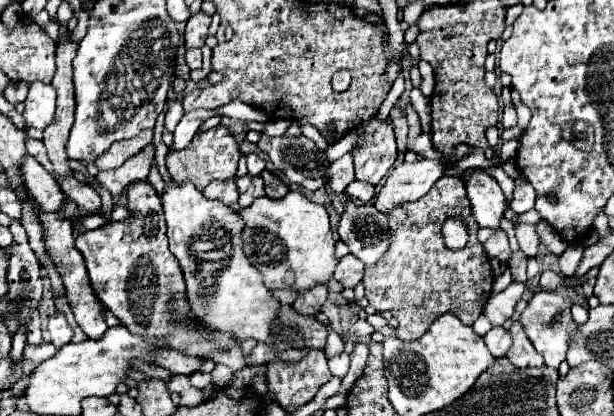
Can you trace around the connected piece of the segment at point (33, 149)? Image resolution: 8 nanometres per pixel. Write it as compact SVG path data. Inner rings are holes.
M27 138L25 144L27 144L29 156L33 156L41 166L45 166L45 170L49 170L49 172L53 174L53 164L51 164L49 158L47 158L47 152L45 152L43 142L41 142L41 140L35 140L35 138Z

